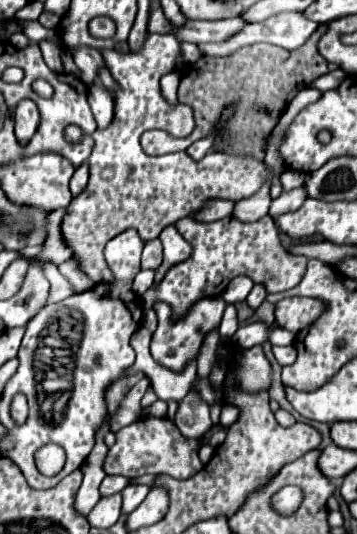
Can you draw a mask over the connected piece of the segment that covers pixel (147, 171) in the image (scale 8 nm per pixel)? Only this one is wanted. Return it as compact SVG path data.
M150 34L142 46L142 50L120 54L116 50L100 50L106 68L110 70L112 78L116 80L118 88L114 90L114 118L106 130L94 132L94 150L90 154L90 180L82 194L78 194L66 208L66 214L62 218L62 240L72 250L72 256L78 260L82 272L90 276L92 282L114 282L114 276L110 268L104 264L104 244L114 238L116 234L134 228L138 230L142 242L150 242L160 236L160 232L176 220L176 216L190 216L204 208L206 200L222 198L240 202L248 196L252 196L268 176L266 164L258 162L250 156L230 156L230 154L206 154L202 162L194 162L186 152L174 152L164 156L148 156L140 146L140 136L146 130L166 130L176 138L186 138L194 130L194 116L190 106L184 104L168 104L160 90L160 78L166 72L172 72L176 66L176 54L180 50L180 44L174 36L160 36Z

